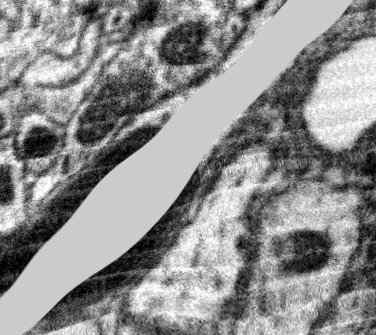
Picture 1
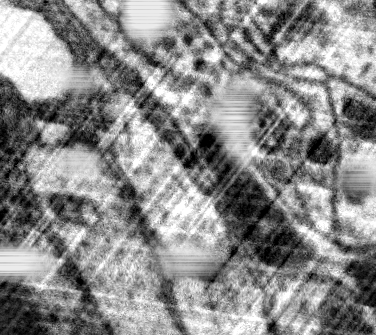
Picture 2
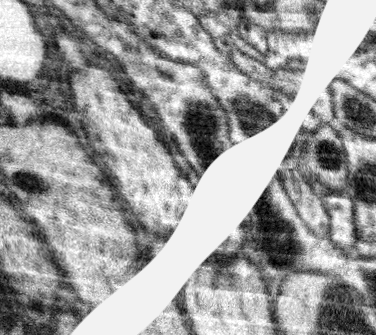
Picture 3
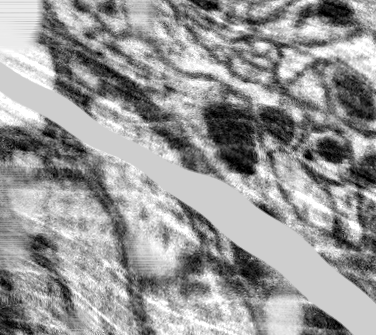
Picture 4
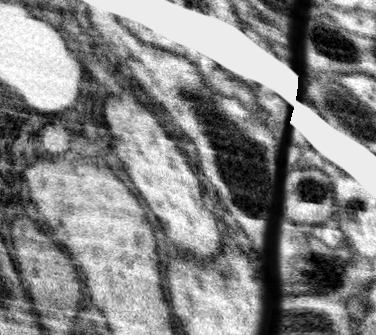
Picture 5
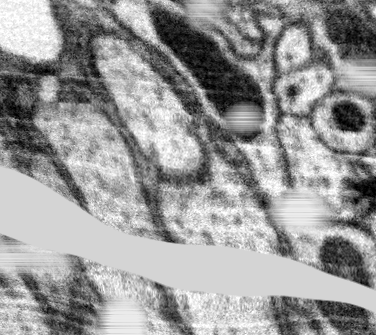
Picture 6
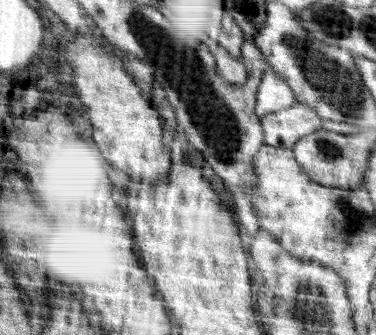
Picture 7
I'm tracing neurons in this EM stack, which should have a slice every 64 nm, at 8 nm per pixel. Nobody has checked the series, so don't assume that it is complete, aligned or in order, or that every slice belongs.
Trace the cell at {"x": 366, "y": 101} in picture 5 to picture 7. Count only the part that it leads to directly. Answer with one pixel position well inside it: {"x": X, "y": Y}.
{"x": 375, "y": 78}

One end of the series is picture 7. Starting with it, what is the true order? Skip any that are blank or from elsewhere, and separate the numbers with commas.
7, 6, 5, 4, 3, 2, 1

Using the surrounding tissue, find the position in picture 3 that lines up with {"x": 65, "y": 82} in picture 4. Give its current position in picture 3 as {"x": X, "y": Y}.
{"x": 41, "y": 44}

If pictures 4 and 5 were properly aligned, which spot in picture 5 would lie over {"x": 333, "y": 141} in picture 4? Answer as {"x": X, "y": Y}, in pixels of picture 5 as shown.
{"x": 314, "y": 180}

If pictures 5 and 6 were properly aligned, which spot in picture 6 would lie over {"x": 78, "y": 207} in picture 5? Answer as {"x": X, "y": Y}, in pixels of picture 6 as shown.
{"x": 86, "y": 153}

